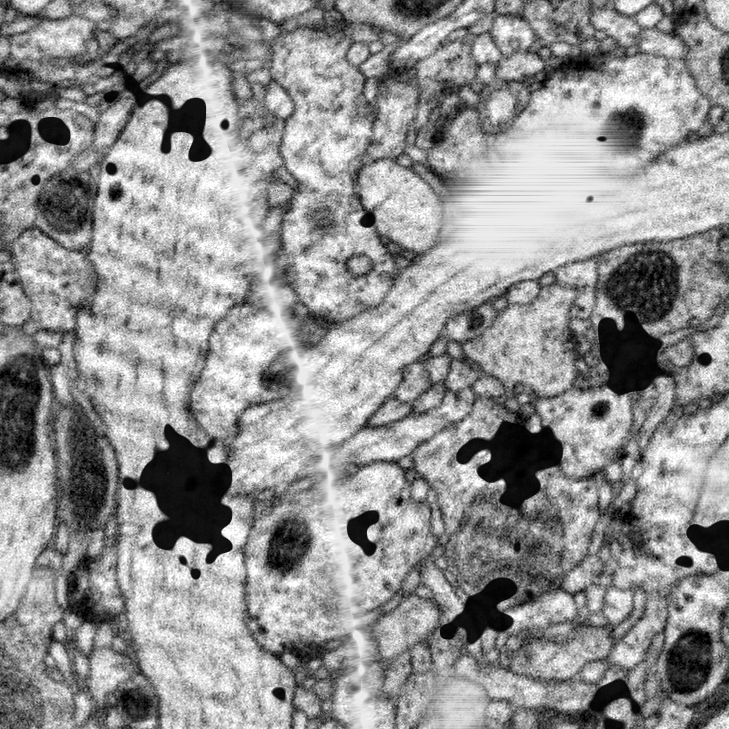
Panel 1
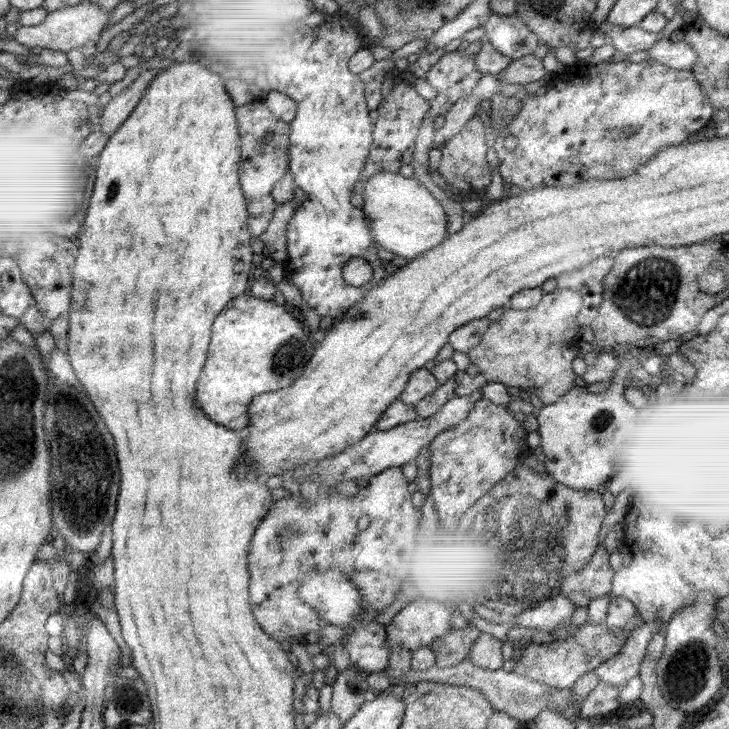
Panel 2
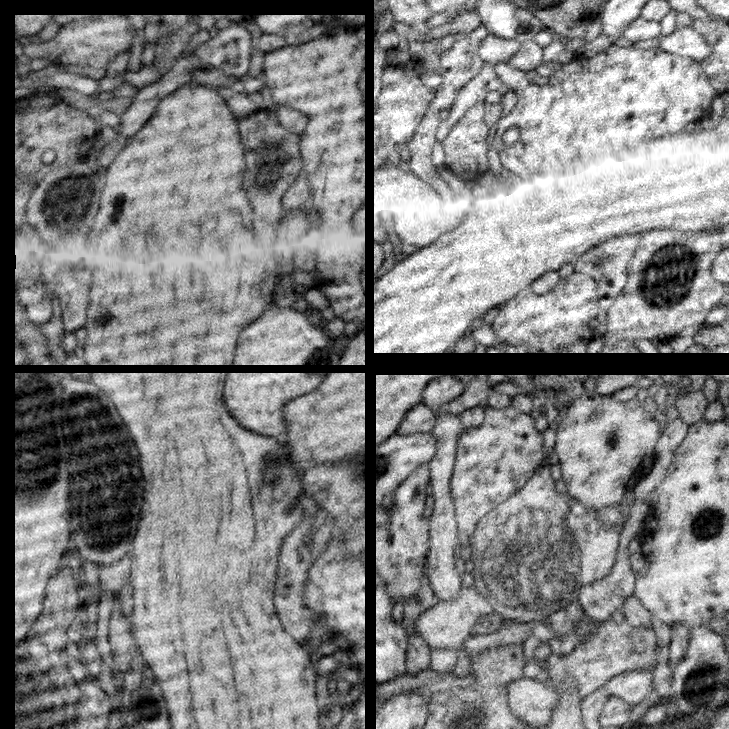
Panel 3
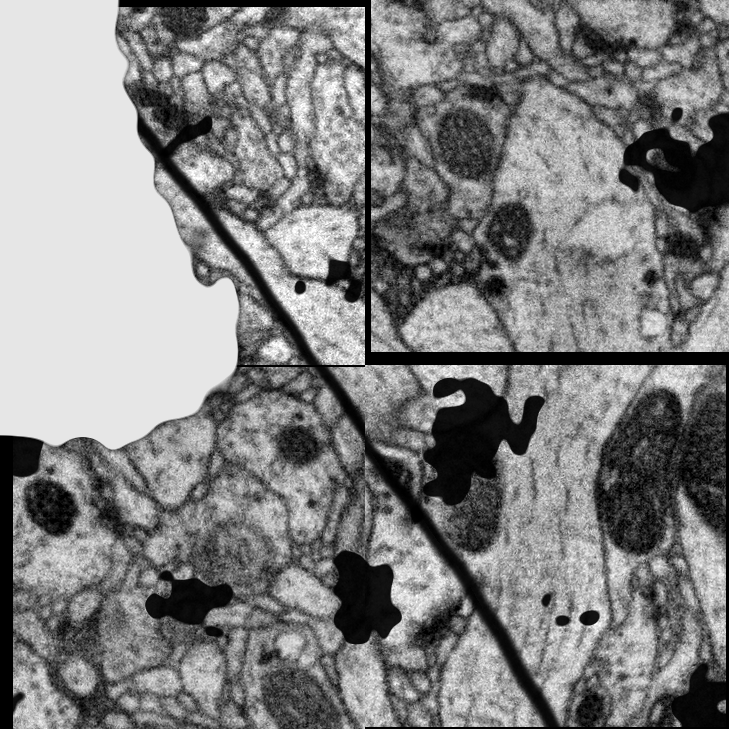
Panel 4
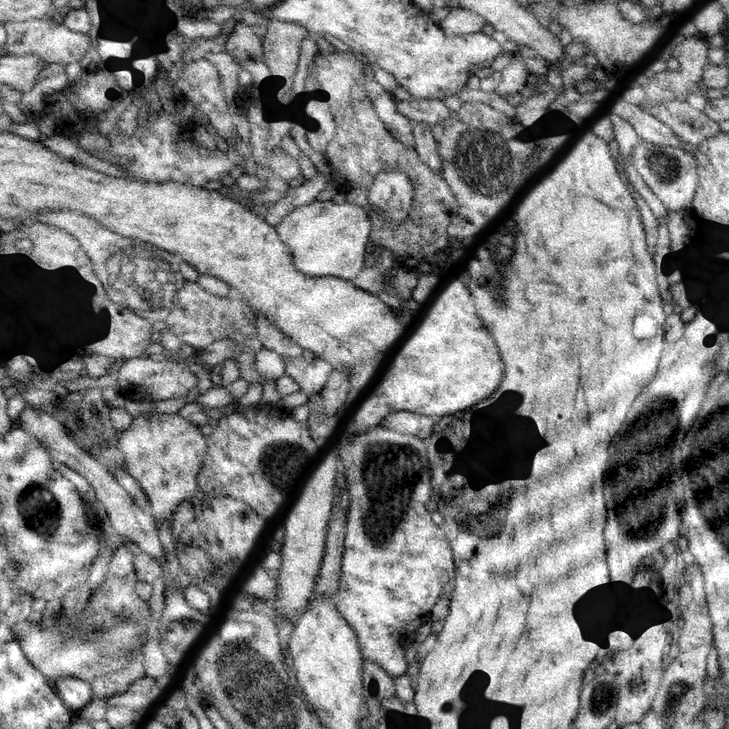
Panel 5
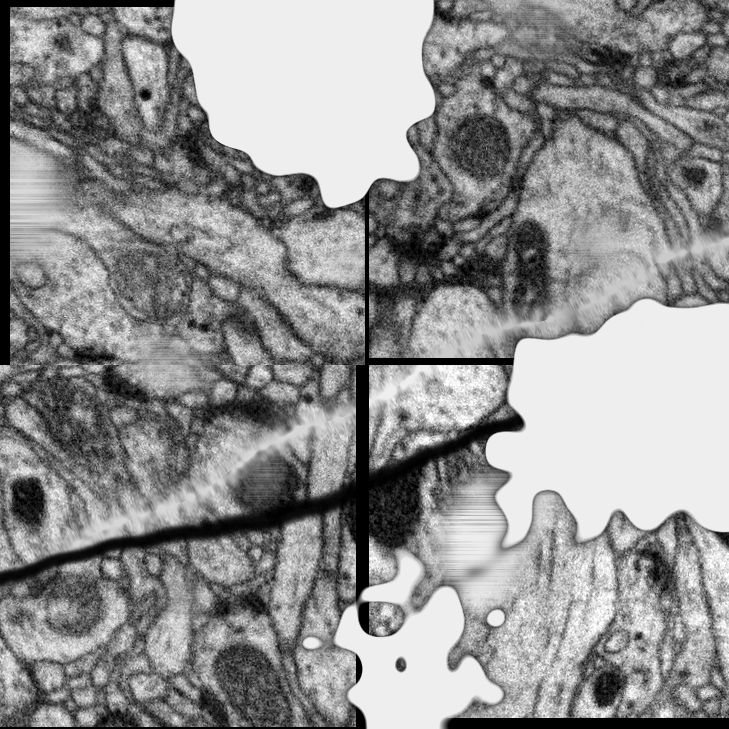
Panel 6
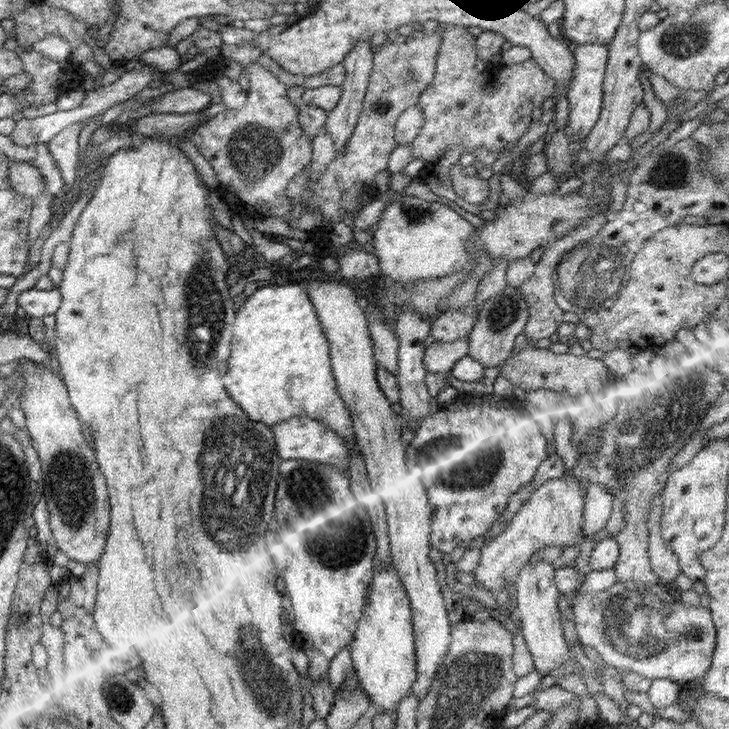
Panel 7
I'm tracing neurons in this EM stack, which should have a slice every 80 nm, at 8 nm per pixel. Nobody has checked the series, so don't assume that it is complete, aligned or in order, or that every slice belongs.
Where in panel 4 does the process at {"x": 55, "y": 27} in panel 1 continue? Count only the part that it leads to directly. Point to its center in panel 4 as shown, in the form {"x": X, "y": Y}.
{"x": 647, "y": 22}

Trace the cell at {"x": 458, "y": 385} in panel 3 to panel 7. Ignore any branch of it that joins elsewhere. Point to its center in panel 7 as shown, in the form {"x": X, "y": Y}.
{"x": 440, "y": 358}

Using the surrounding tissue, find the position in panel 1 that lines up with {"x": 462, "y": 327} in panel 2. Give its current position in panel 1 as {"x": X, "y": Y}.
{"x": 460, "y": 320}

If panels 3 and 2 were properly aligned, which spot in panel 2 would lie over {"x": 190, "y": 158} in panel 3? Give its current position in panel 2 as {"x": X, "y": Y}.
{"x": 183, "y": 143}

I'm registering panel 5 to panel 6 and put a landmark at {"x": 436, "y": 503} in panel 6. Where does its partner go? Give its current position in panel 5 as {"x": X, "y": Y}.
{"x": 431, "y": 516}

